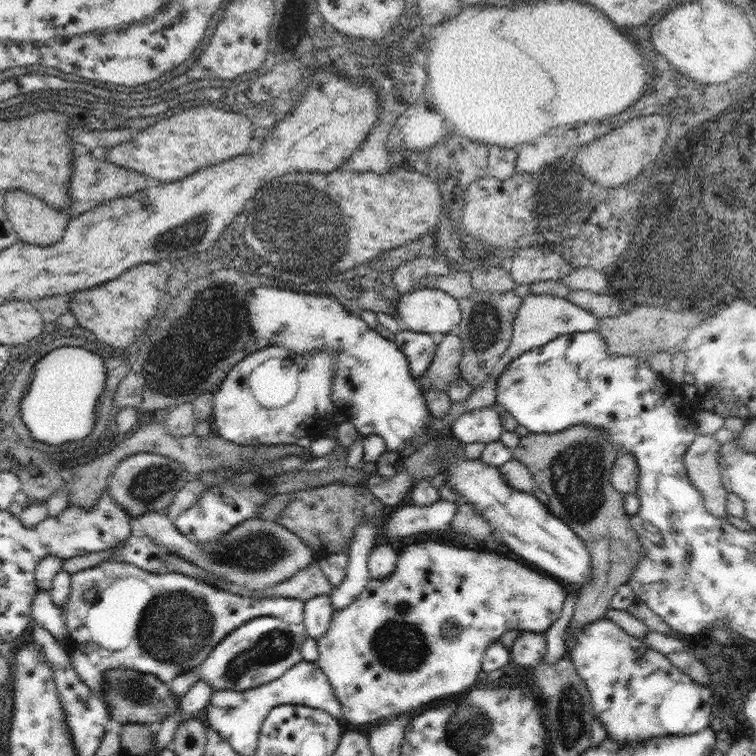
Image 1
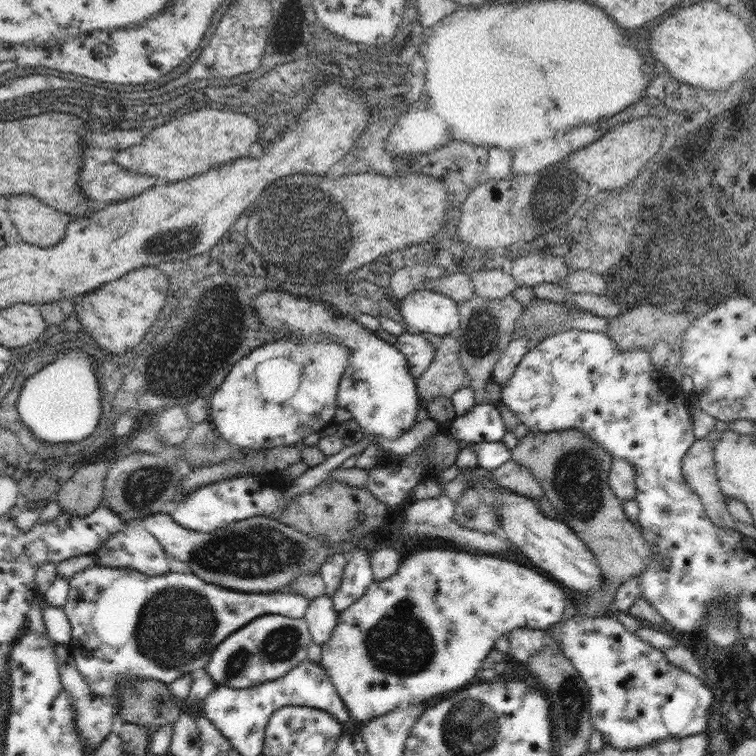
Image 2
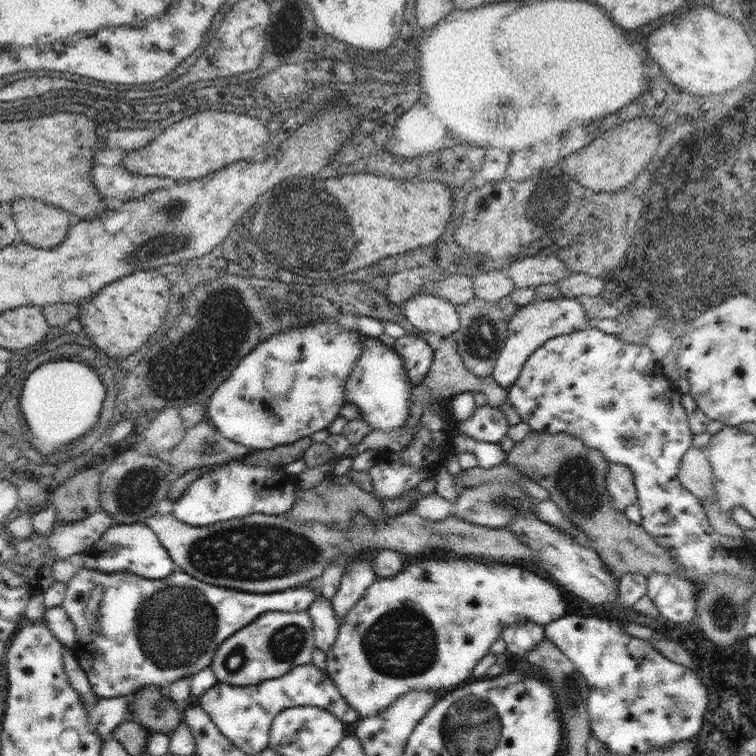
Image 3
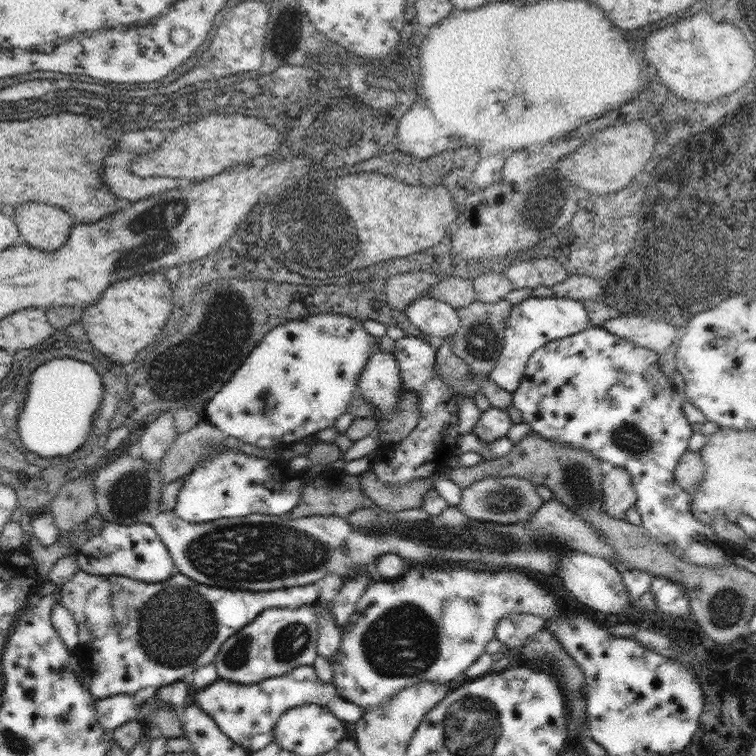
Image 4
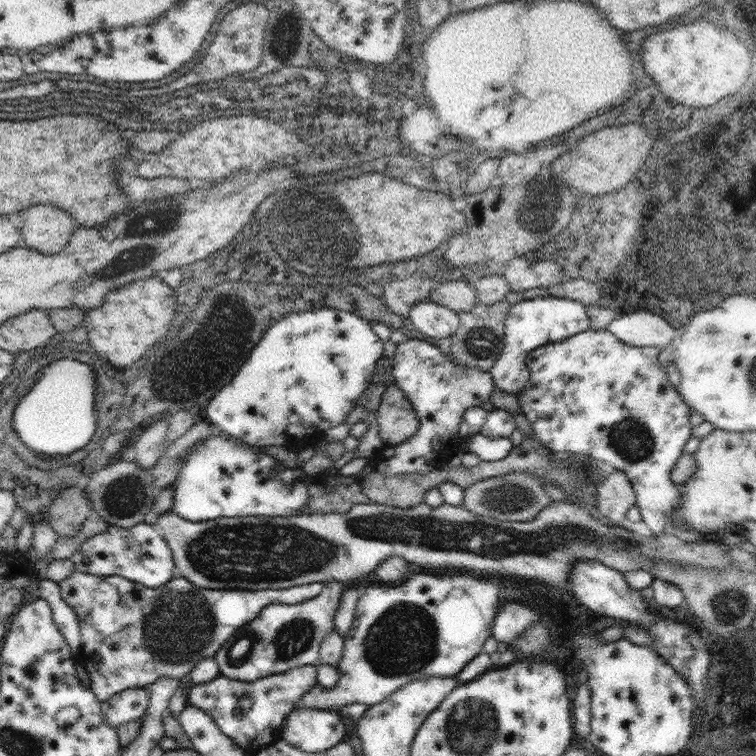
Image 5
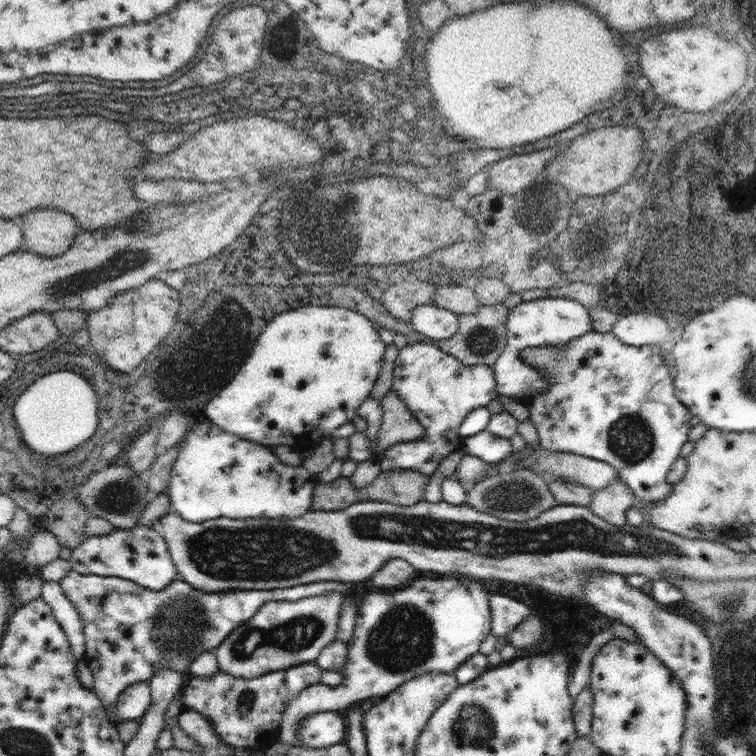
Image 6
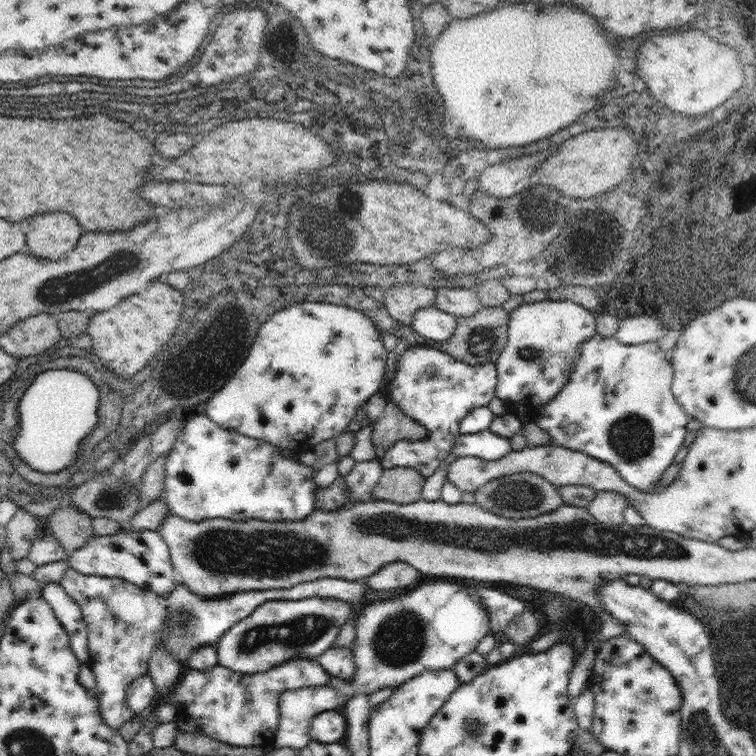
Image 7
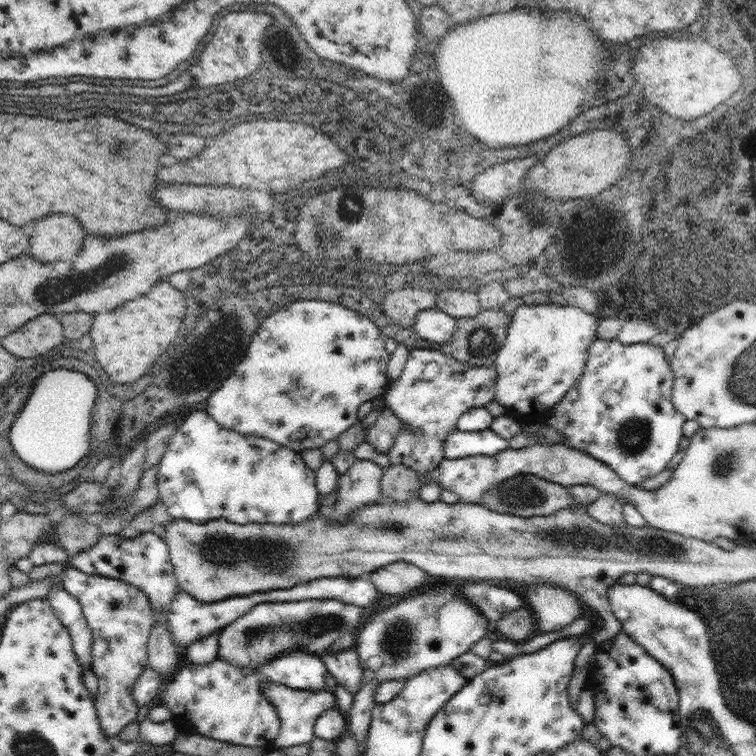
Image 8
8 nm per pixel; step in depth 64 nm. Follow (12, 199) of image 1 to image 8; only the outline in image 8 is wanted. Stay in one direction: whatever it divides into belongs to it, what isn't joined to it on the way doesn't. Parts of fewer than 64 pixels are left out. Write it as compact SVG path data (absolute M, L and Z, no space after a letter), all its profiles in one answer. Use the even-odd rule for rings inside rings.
M51 214L33 222L27 254L41 264L71 262L81 248L85 232L77 220L67 214Z

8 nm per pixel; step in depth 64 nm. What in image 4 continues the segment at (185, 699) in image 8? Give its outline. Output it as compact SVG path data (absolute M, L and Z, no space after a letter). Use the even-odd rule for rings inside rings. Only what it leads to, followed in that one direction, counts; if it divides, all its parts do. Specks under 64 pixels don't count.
M297 666L285 676L261 680L259 684L249 686L229 684L227 680L215 680L205 690L191 692L191 702L193 706L203 708L211 716L211 720L225 738L251 752L259 752L261 748L273 744L273 728L277 726L279 716L283 716L283 712L287 712L289 708L317 704L327 708L333 716L337 716L337 720L347 724L355 724L363 716L363 708L343 702L329 684L321 684L315 676L313 666Z

